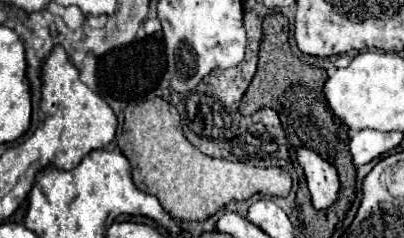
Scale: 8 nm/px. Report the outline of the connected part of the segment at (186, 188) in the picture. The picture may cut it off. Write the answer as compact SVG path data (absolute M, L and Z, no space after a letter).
M161 98L145 100L125 112L123 136L117 140L121 154L131 164L133 184L159 198L163 208L177 220L203 222L235 200L247 200L255 194L287 196L291 176L283 168L255 168L243 162L229 162L203 156L185 136L175 106Z

